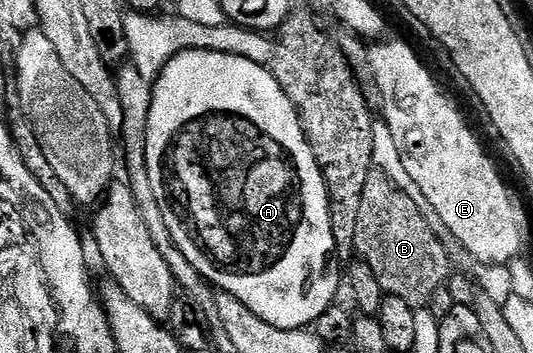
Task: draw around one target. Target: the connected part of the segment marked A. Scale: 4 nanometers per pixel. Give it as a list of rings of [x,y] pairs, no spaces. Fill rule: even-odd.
[[[183,51],[175,55],[162,69],[152,88],[149,127],[146,129],[146,162],[149,166],[151,187],[158,197],[166,228],[186,260],[198,275],[225,295],[238,297],[250,313],[262,317],[278,329],[308,329],[326,309],[337,302],[336,271],[332,268],[336,253],[334,233],[331,232],[331,209],[328,207],[328,189],[323,173],[315,160],[311,146],[304,135],[299,113],[279,87],[272,72],[263,63],[255,63],[241,55],[217,51]]]

